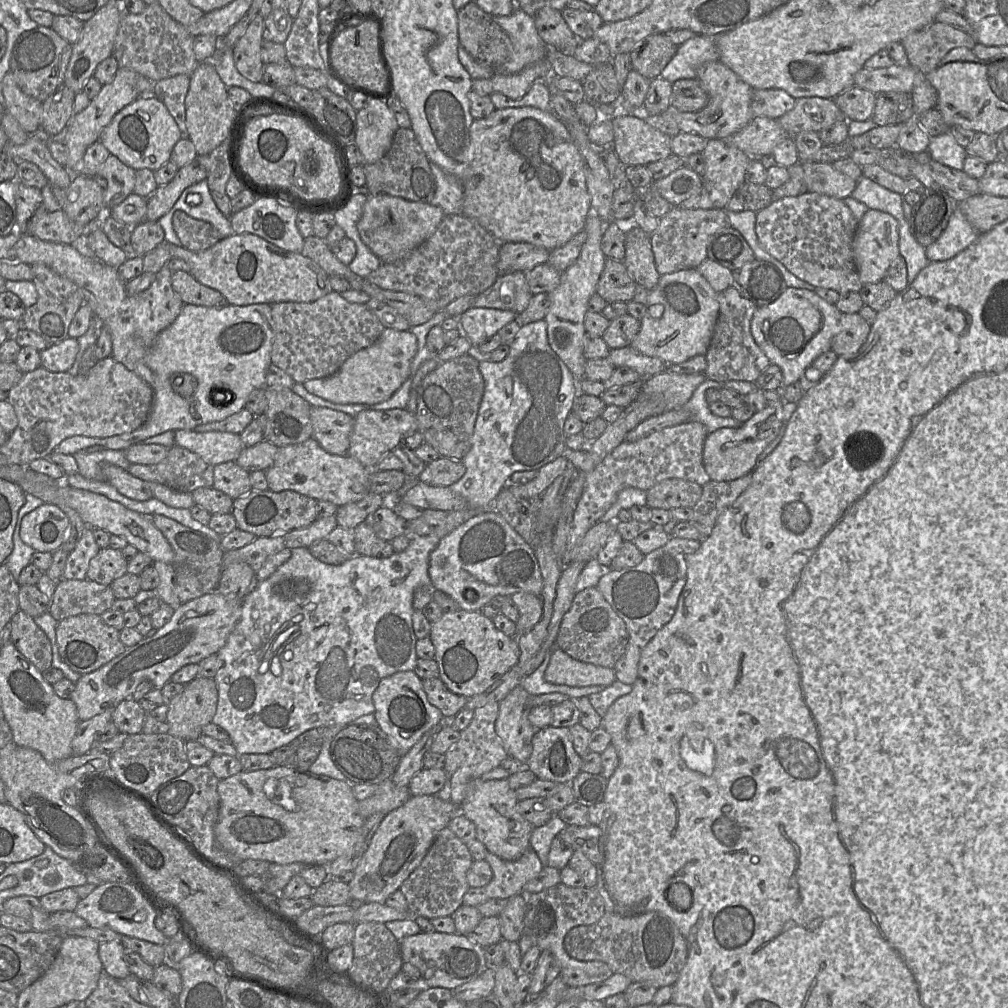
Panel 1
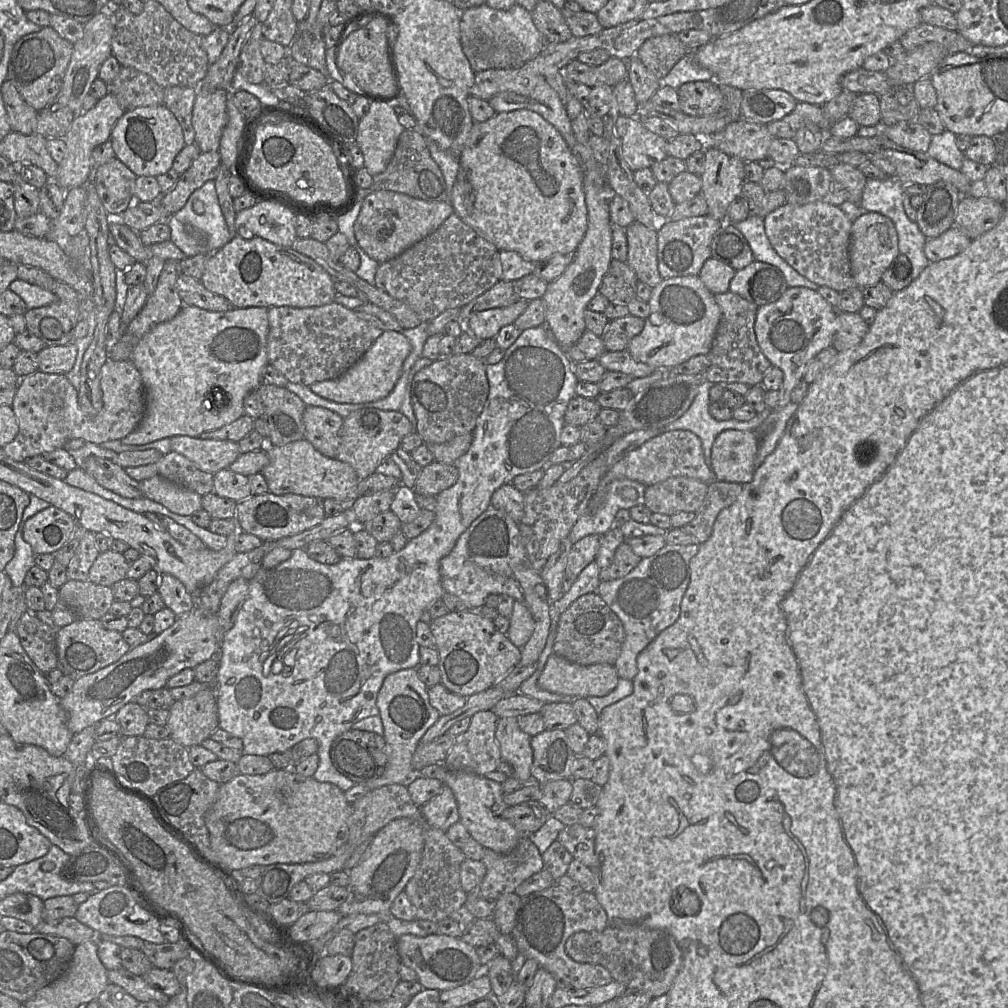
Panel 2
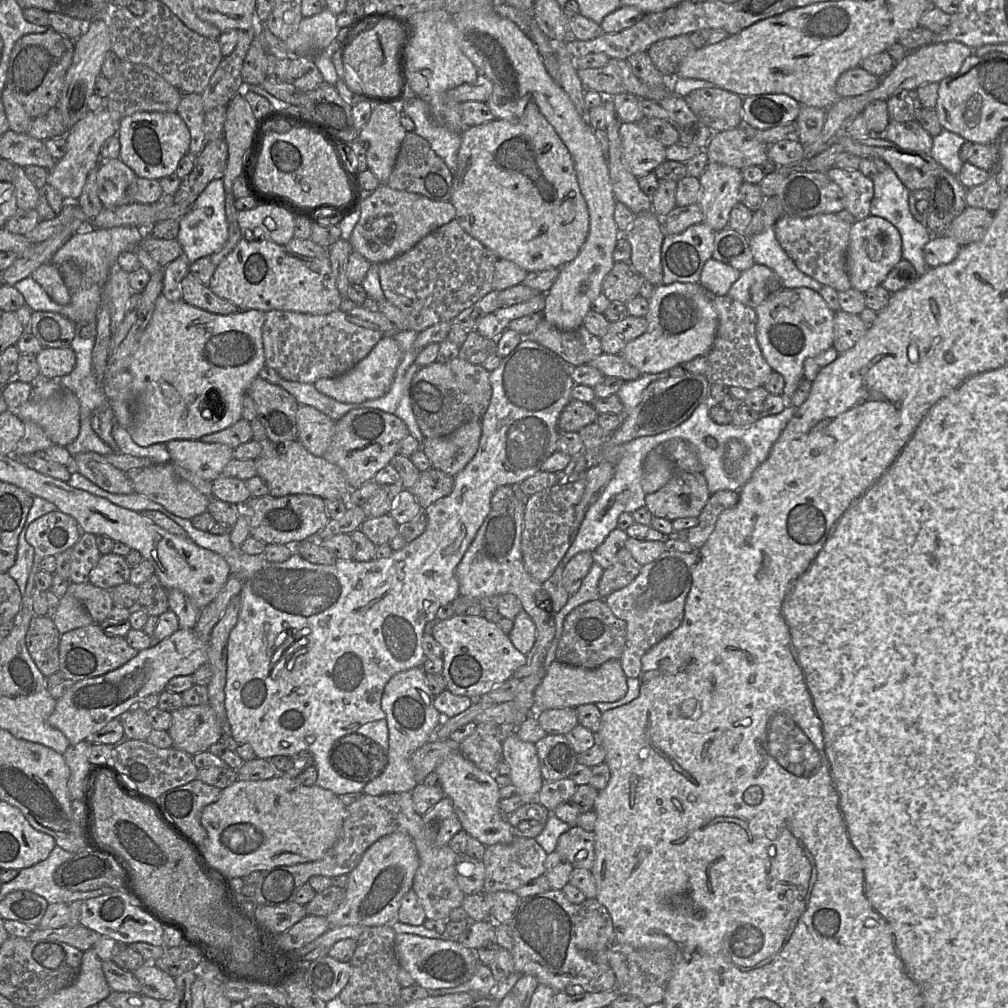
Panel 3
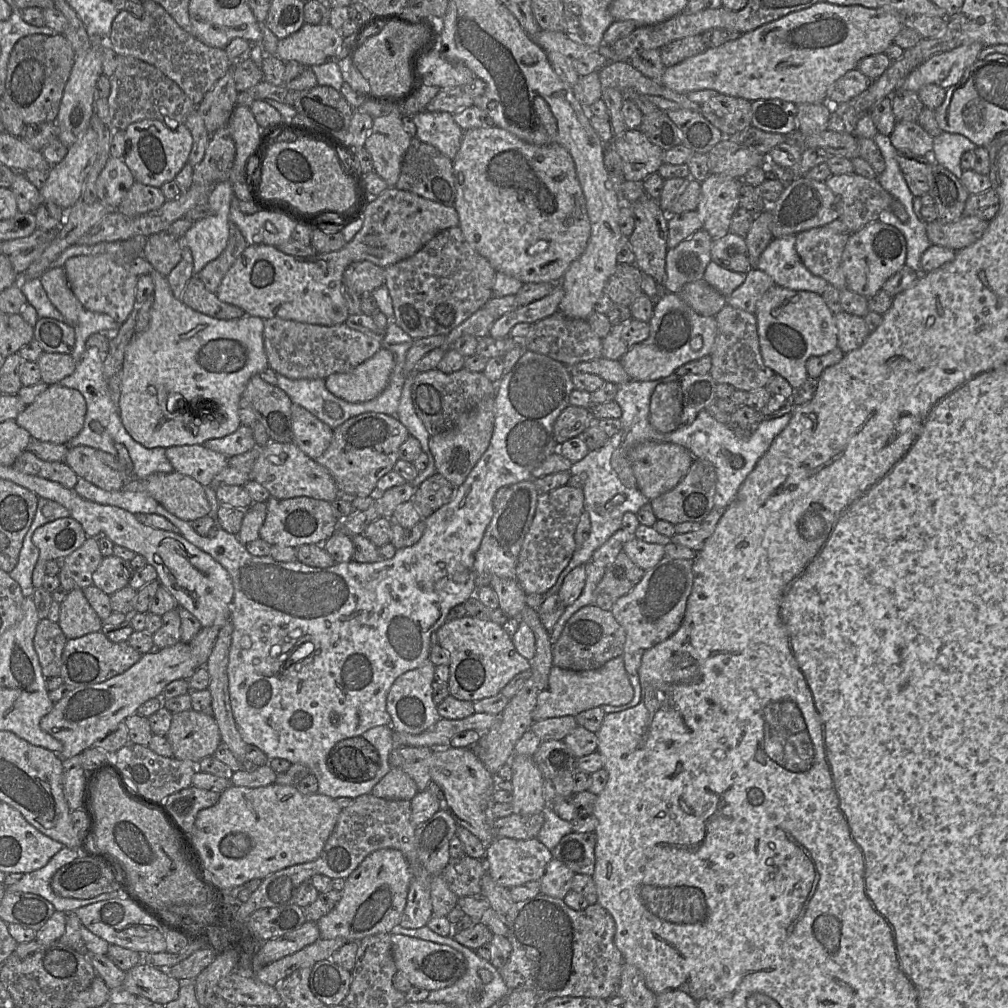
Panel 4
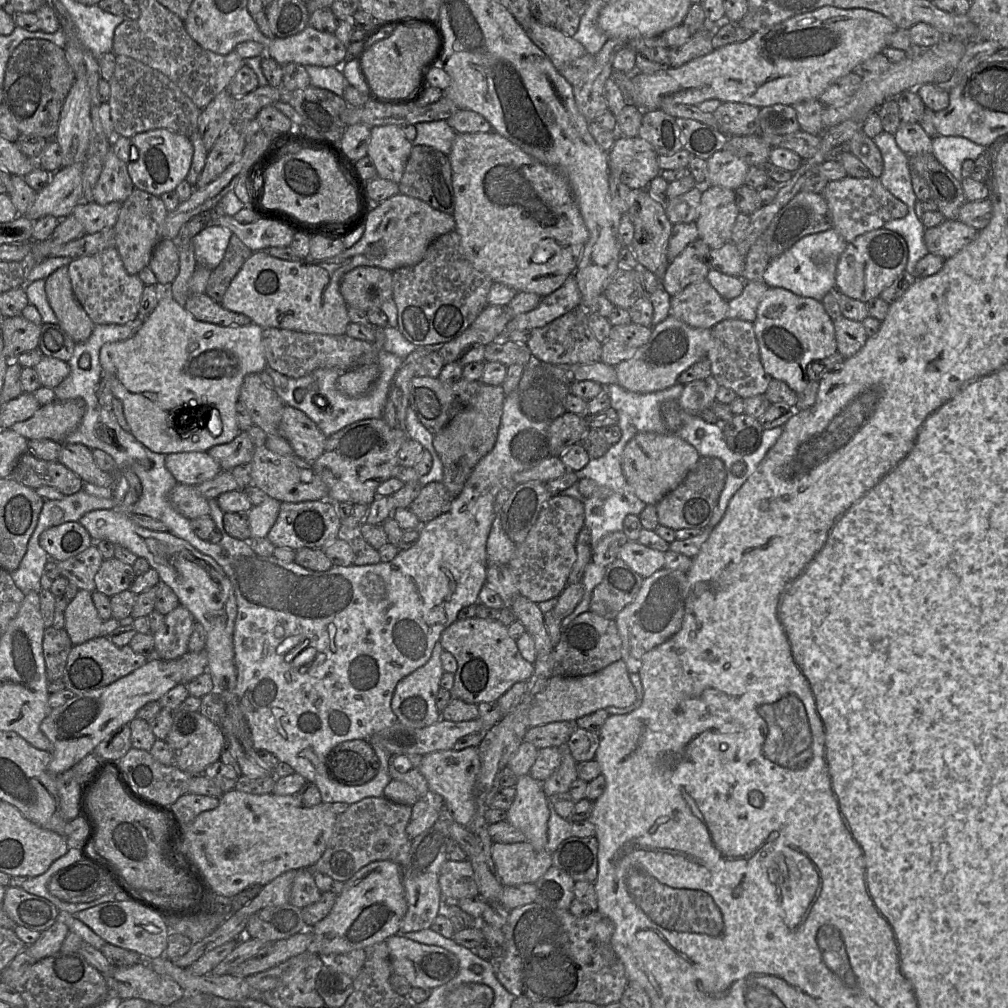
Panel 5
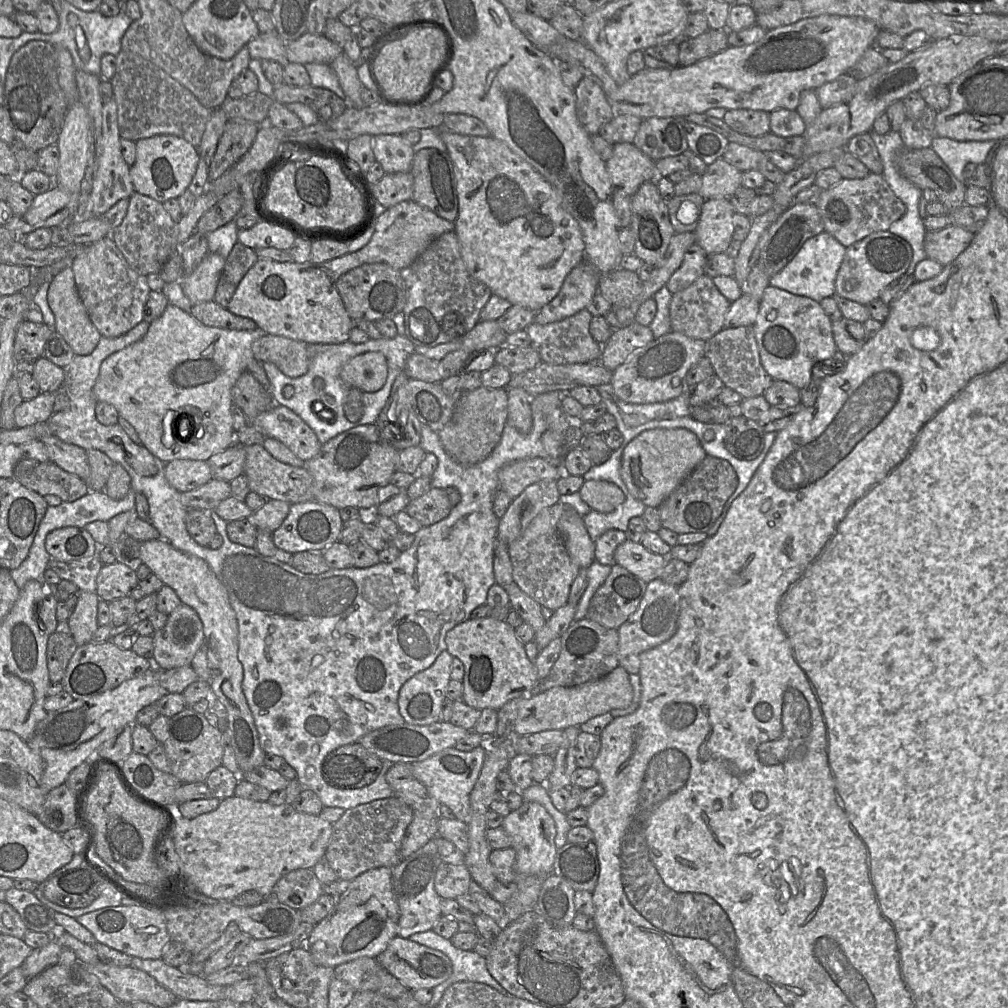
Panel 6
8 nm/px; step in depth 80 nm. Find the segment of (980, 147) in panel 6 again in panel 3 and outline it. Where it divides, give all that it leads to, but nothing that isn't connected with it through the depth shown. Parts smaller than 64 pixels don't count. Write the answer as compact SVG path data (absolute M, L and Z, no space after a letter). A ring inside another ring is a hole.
M943 129L933 137L933 146L930 156L953 175L958 175L963 162L960 159L960 148L966 140L951 131Z

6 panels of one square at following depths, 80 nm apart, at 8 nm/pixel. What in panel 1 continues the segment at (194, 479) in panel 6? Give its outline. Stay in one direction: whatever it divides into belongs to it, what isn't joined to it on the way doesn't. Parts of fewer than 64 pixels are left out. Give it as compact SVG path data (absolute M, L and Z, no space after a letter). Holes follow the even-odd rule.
M176 430L174 433L175 445L197 454L212 466L236 461L245 448L240 434L194 430Z

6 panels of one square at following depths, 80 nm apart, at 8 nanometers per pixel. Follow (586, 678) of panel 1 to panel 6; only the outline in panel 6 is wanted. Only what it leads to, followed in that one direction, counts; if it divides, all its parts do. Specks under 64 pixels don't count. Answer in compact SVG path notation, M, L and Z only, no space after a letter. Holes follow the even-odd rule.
M618 665L607 675L572 687L553 687L541 693L522 698L522 705L519 708L517 718L513 725L515 736L524 736L546 730L565 730L570 726L580 726L589 719L608 713L613 709L625 709L630 706L633 700L633 687L629 680L629 673Z

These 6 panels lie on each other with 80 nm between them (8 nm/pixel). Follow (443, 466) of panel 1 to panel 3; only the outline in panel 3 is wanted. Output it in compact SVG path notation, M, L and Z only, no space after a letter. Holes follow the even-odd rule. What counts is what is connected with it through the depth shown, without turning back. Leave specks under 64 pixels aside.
M433 467L421 472L411 491L423 510L448 496L454 486L454 476Z

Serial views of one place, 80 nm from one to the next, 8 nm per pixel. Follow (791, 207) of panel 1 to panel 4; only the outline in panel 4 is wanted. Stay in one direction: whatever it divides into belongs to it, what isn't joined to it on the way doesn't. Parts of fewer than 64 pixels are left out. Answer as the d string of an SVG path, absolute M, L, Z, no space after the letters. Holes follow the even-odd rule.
M827 226L795 235L795 249L804 266L838 290L848 289L842 270L842 254L848 236Z

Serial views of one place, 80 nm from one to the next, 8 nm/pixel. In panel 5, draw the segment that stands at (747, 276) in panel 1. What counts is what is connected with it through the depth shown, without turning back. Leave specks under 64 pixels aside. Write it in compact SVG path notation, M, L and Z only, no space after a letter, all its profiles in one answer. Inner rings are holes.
M763 280L745 282L742 293L728 301L726 318L754 323L758 306L767 289L768 286Z

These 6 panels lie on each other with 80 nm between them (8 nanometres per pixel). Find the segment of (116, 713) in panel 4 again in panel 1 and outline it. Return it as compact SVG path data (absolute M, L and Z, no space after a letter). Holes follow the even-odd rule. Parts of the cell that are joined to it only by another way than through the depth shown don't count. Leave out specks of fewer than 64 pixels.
M218 591L190 600L176 608L171 619L160 629L151 631L136 645L127 647L122 654L99 669L83 674L75 683L70 697L77 707L80 721L88 720L107 708L116 708L123 700L131 698L138 685L144 681L149 681L154 688L161 689L182 667L198 664L204 658L217 654L241 617L242 603L243 601L227 598Z

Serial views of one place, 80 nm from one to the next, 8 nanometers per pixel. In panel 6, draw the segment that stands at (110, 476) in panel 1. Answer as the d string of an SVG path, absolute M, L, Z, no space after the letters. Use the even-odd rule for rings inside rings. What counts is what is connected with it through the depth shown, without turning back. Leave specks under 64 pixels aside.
M46 435L41 440L47 448L50 461L84 481L89 477L90 466L85 449L65 443L55 435Z

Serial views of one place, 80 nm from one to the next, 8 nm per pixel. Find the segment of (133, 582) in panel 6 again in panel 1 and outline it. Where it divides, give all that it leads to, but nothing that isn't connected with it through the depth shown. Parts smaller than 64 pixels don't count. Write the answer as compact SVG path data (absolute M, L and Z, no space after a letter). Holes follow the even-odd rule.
M103 548L90 560L87 579L109 586L115 579L127 573L128 562L121 550Z

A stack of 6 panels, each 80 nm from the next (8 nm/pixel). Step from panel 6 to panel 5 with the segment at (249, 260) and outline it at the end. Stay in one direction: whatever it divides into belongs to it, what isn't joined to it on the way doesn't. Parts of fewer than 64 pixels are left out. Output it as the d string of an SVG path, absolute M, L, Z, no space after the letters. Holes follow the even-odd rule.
M233 234L223 260L211 272L206 287L206 294L215 302L221 304L230 283L252 253L253 252Z

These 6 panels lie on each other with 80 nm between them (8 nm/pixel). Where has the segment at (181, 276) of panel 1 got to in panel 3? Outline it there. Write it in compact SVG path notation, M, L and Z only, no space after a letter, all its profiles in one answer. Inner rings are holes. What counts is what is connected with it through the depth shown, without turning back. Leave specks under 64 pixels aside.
M190 273L181 282L181 294L185 303L212 314L230 315L240 311L230 301L215 295Z

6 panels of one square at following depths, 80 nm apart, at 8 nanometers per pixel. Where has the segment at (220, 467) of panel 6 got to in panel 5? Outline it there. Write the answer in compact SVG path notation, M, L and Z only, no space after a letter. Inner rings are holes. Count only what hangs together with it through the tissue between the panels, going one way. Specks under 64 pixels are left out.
M241 431L231 442L215 445L207 452L219 463L222 471L231 471L236 466L250 463L255 449L247 431Z

